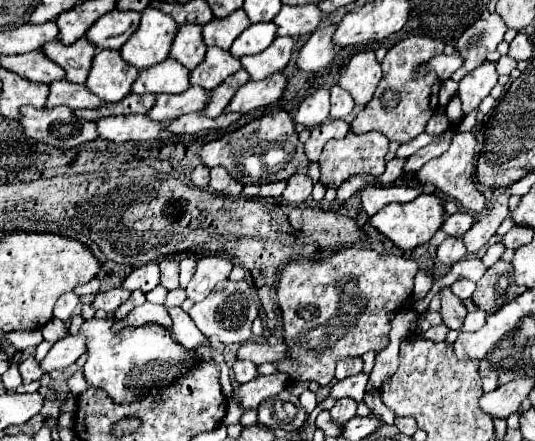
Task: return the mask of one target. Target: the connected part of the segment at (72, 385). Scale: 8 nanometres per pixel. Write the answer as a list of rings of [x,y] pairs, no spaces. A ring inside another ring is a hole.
[[[82,370],[74,372],[74,374],[72,374],[72,378],[68,380],[68,390],[70,390],[70,392],[76,396],[78,392],[82,394],[86,388],[88,388],[88,384],[86,384],[86,380],[84,380],[84,374],[82,374]]]

